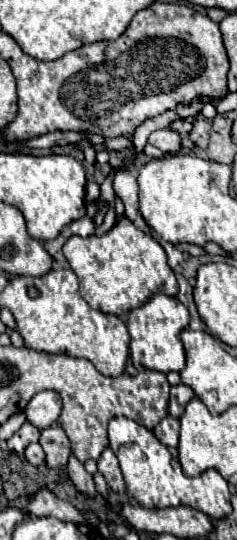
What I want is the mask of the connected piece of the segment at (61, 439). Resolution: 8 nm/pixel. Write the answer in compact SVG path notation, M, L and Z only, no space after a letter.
M50 425L40 435L40 445L46 453L48 467L64 467L70 455L70 441L60 425Z

